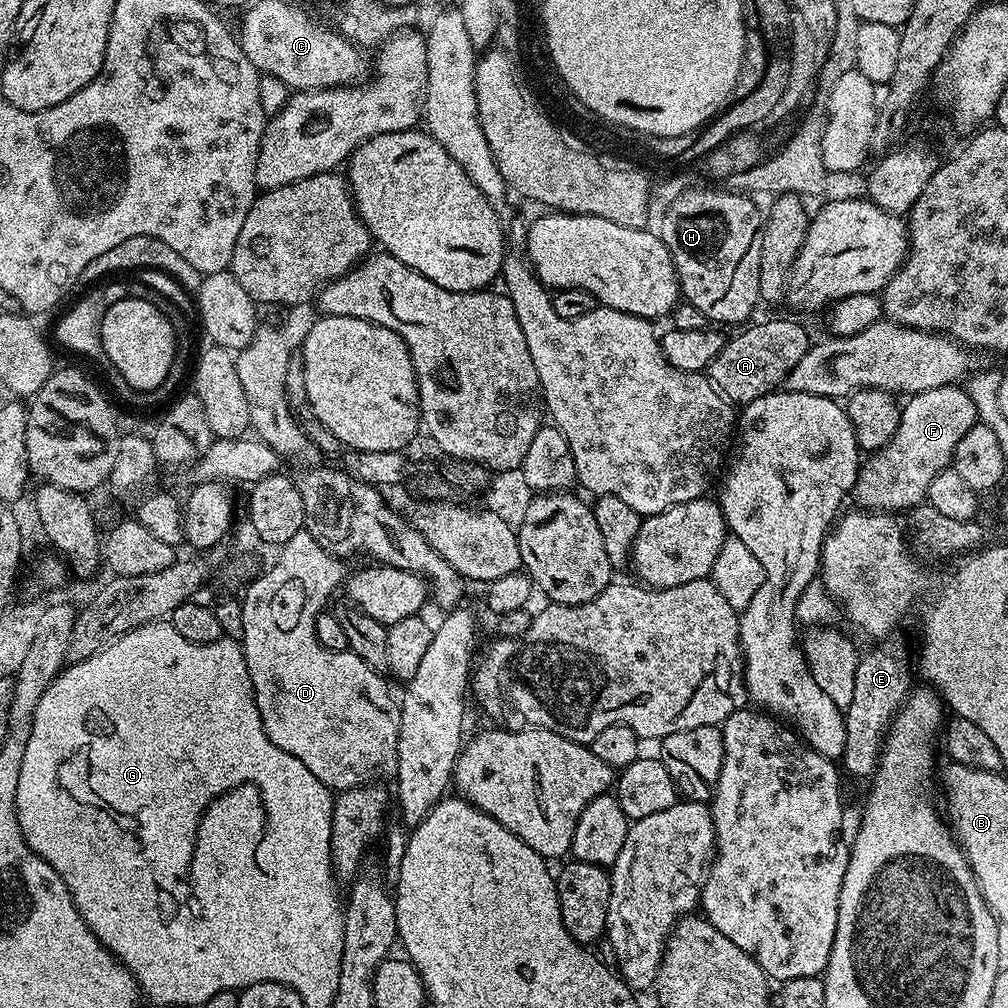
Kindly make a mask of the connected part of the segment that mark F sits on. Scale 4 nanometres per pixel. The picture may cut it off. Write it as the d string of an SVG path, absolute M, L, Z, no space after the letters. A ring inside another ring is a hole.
M955 384L918 392L905 400L894 438L859 466L854 497L861 509L896 514L899 508L916 508L927 497L934 474L951 465L962 434L978 422L974 402L963 387Z

